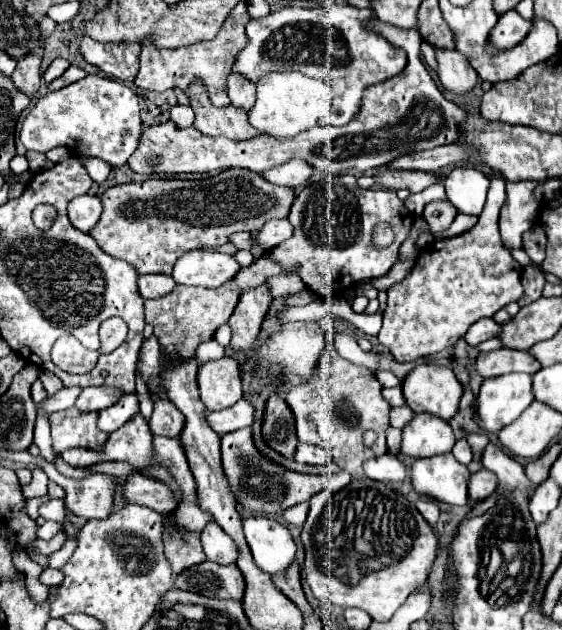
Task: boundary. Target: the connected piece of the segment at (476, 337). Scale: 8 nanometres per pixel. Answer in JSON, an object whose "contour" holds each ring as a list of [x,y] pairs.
{"contour":[[[483,317],[481,321],[475,321],[471,327],[469,327],[469,333],[465,333],[465,341],[475,347],[487,339],[493,339],[501,333],[501,325],[495,323],[493,317]]]}

